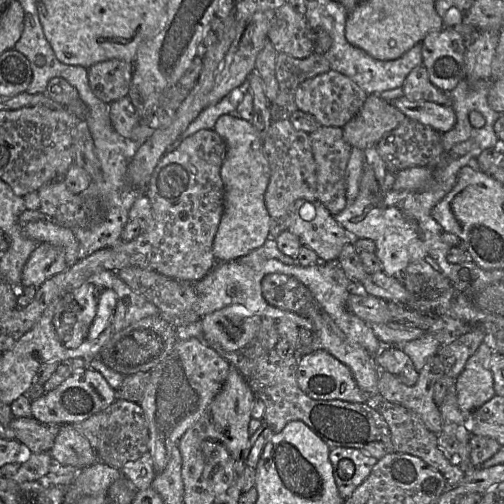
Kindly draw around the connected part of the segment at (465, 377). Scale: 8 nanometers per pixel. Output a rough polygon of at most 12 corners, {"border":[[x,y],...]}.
{"border":[[484,342],[455,379],[457,402],[471,413],[496,395]]}

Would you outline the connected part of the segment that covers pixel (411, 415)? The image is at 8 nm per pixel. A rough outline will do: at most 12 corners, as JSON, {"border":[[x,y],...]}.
{"border":[[383,399],[394,452],[441,473],[453,465],[417,413]]}

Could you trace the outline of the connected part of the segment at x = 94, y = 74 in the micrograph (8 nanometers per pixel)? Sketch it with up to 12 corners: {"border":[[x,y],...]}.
{"border":[[121,59],[88,68],[89,85],[109,104],[128,95],[134,63]]}

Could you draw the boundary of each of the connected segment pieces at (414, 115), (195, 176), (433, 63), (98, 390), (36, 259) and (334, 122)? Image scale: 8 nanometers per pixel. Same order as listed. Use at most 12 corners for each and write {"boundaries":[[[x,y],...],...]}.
{"boundaries":[[[405,96],[390,104],[407,117],[440,133],[456,124],[451,106],[411,101]],[[204,129],[145,190],[154,228],[111,248],[194,284],[218,262],[226,143]],[[453,29],[428,34],[422,65],[433,85],[465,79],[466,43]],[[98,371],[70,375],[31,401],[46,424],[85,421],[117,400]],[[44,242],[26,262],[20,287],[40,287],[68,268],[62,248]],[[330,70],[299,84],[295,102],[321,125],[343,127],[367,96]]]}

